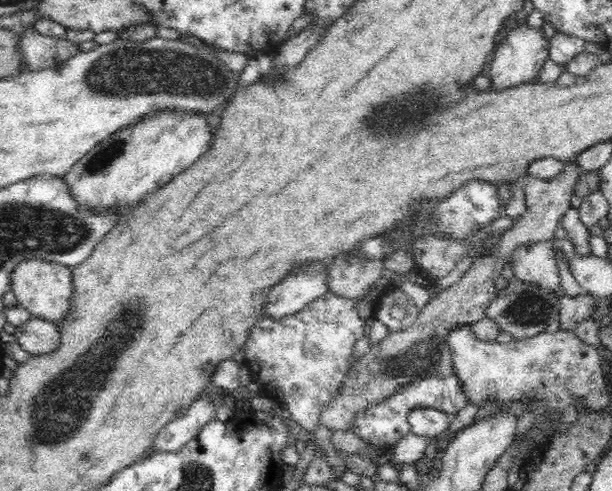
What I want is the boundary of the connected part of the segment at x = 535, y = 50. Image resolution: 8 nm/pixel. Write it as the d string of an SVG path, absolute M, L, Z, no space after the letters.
M521 22L507 32L506 40L497 46L490 59L490 74L492 89L490 92L512 92L514 89L524 88L533 78L539 77L544 68L544 62L549 57L548 39L544 37L542 28L528 27L528 23Z

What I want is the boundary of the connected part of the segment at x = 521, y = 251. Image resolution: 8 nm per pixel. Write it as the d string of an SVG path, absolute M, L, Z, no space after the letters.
M550 239L548 242L528 243L516 248L506 262L513 266L514 276L524 282L556 290L556 293L562 290L554 242L556 240Z

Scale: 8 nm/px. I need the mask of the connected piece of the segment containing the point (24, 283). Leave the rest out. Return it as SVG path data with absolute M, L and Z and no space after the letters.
M36 258L24 260L12 270L11 280L12 292L20 303L18 306L28 310L32 317L56 324L67 318L74 296L72 271L69 267Z

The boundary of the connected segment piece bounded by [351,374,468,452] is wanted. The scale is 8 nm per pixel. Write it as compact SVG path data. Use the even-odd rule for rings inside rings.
M455 374L444 376L444 378L432 376L423 380L414 380L406 386L400 386L392 396L385 398L381 403L369 406L366 411L360 412L354 418L354 426L351 430L367 446L373 446L375 452L380 452L380 448L390 448L390 446L395 448L396 444L400 442L400 438L410 434L411 426L409 425L408 416L413 409L419 408L419 406L426 409L432 408L437 412L441 411L446 415L450 415L453 419L467 403L468 400L461 389L459 378Z

